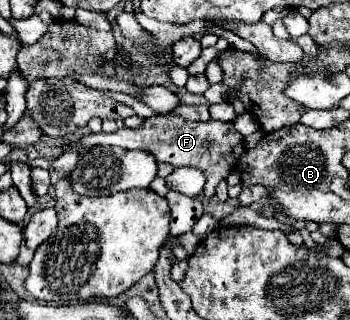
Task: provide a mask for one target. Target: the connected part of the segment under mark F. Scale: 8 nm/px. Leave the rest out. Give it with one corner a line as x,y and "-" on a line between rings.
166,114
166,116
152,116
146,118
142,126
138,128
118,128
116,132
98,132
98,134
88,134
80,138
78,142
70,142
64,146
64,150
76,150
76,152
88,152
94,146
120,146
126,150
146,150
156,156
156,162
168,162
172,166
192,166
204,172
206,184
204,184
204,194
208,198
214,196
214,188
220,180
224,180
234,168
238,158
242,156
244,144
240,134
234,130
232,122
216,122
216,120
206,120
206,122
186,122
184,118
176,114

